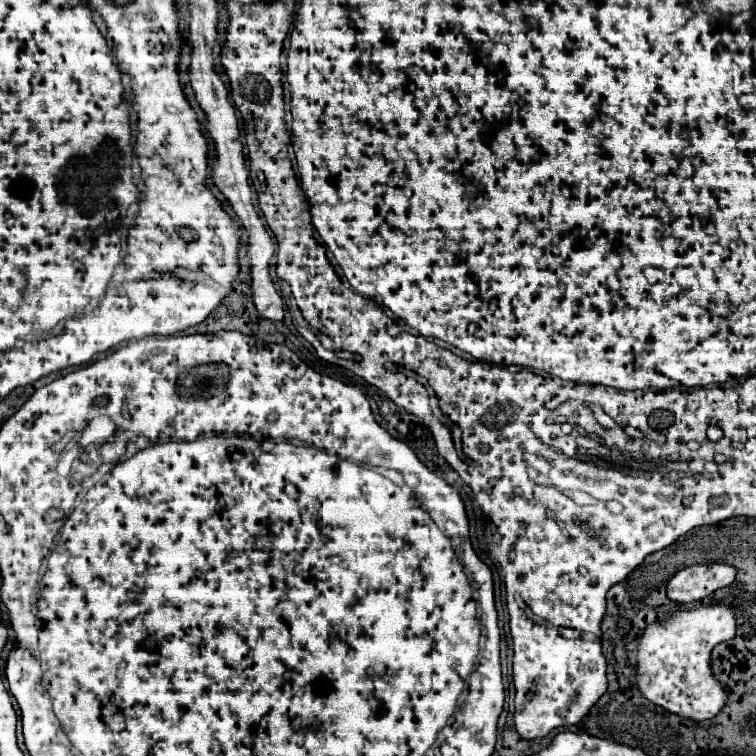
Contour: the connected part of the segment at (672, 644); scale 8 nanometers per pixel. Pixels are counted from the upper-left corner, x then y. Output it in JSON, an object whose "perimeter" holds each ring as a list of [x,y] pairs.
{"perimeter":[[[702,606],[698,610],[686,610],[672,614],[662,624],[652,624],[640,642],[638,650],[638,676],[640,676],[640,692],[644,692],[644,680],[646,680],[646,698],[654,704],[662,706],[668,712],[674,712],[678,716],[686,716],[692,720],[706,720],[718,714],[718,710],[726,702],[724,688],[714,680],[710,670],[710,652],[718,642],[730,640],[736,632],[736,620],[734,612],[728,606]]]}

